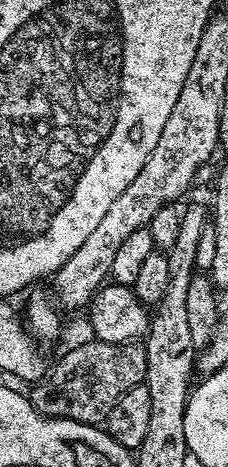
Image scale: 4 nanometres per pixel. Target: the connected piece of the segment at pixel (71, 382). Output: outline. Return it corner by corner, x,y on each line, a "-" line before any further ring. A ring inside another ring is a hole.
93,338
92,343
80,343
68,351
39,383
31,388
30,398
38,413
69,419
79,423
100,425
114,409
118,397
141,386
146,377
146,353
139,342
107,343

